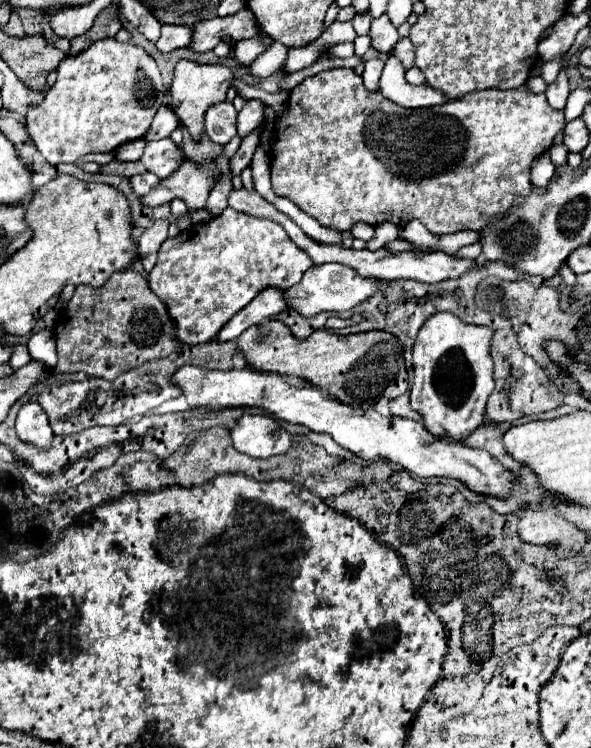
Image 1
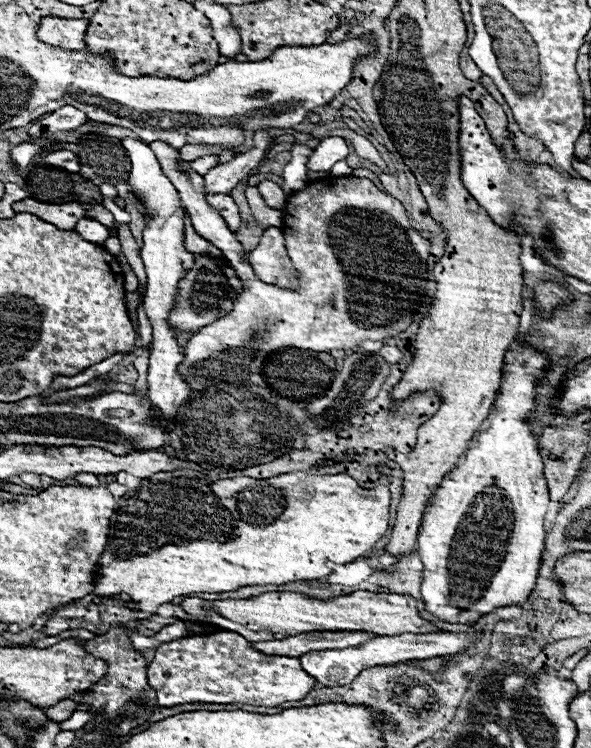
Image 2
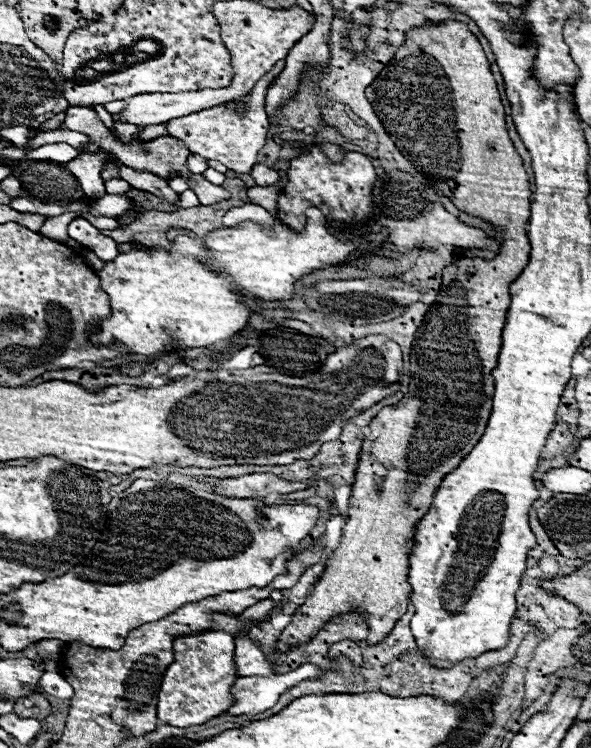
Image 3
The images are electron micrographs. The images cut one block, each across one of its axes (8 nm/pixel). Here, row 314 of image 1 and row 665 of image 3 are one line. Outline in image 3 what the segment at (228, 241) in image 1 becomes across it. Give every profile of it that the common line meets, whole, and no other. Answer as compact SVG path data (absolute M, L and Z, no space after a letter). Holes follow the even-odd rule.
M212 630L174 640L174 662L168 666L158 694L158 718L164 724L178 728L206 724L210 718L220 716L232 706L230 688L238 678L232 654L235 636L228 630Z

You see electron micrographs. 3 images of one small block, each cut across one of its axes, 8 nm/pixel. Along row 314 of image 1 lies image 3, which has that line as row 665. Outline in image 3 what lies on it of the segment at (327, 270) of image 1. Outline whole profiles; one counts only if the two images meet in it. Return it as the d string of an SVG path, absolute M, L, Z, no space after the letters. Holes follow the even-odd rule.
M302 664L288 674L274 674L274 676L242 676L232 686L232 706L224 712L230 716L254 716L268 708L272 708L280 694L292 688L296 682L318 678L322 672L314 664Z

